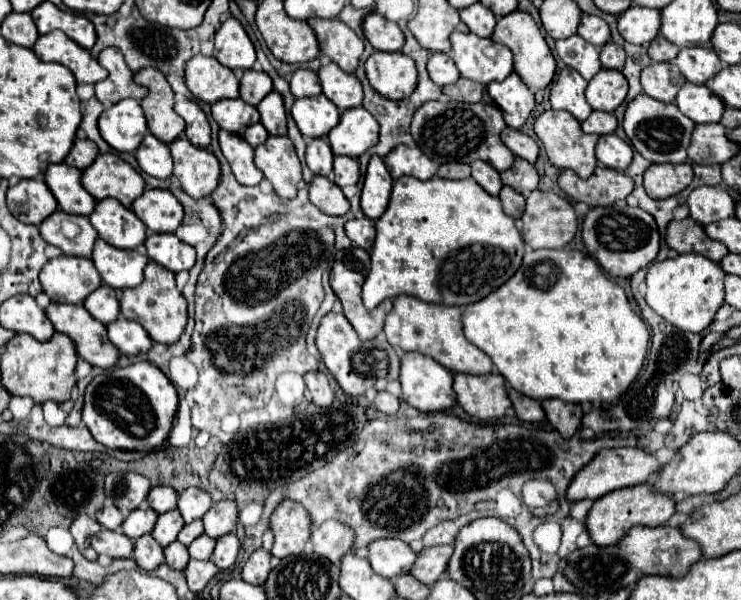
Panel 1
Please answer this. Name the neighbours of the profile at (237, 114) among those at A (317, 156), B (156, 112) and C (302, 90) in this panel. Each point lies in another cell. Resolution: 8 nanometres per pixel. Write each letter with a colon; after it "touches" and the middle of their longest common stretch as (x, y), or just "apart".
A: apart
B: apart
C: apart

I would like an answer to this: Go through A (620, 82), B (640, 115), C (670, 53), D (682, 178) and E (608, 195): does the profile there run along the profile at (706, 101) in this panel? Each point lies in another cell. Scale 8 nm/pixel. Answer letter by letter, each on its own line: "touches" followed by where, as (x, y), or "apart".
A: apart
B: touches (683, 113)
C: apart
D: apart
E: apart

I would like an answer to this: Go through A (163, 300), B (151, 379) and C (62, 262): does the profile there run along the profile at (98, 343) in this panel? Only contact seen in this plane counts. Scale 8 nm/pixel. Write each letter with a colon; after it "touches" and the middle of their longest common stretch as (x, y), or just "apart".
A: apart
B: touches (107, 368)
C: touches (66, 302)

